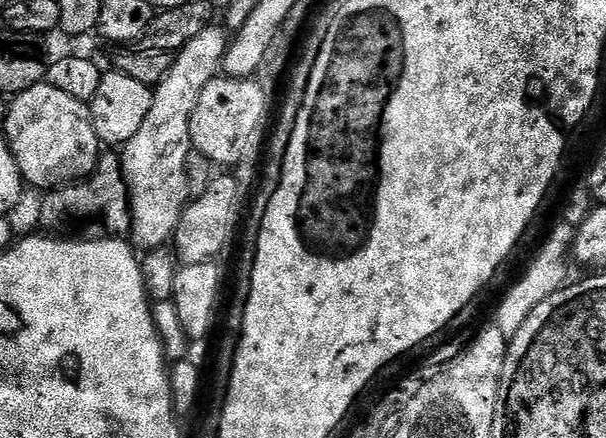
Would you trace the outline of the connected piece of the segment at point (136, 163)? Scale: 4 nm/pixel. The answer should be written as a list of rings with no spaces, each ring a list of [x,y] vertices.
[[[221,26],[207,27],[203,34],[195,34],[191,42],[183,45],[174,55],[169,75],[156,85],[151,110],[147,110],[147,119],[143,126],[139,126],[139,134],[135,134],[135,138],[123,146],[119,156],[121,174],[125,177],[125,188],[129,192],[133,215],[131,240],[138,249],[160,248],[172,241],[177,230],[179,218],[190,199],[184,174],[187,154],[191,149],[189,113],[197,104],[197,97],[207,82],[218,75],[226,47],[227,32]]]

